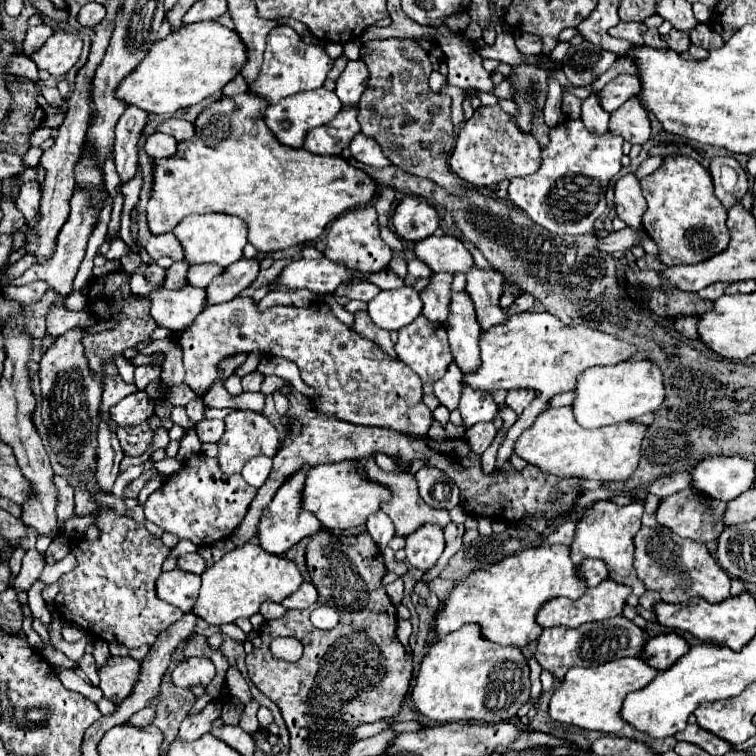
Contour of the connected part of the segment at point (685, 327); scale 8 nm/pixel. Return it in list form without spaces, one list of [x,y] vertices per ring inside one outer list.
[[[685,316],[685,318],[679,318],[675,322],[675,330],[679,330],[685,338],[697,338],[699,336],[697,324],[699,324],[697,316]]]

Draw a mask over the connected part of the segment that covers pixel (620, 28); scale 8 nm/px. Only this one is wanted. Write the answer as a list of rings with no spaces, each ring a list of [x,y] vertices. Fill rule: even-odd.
[[[619,22],[617,26],[613,26],[609,30],[609,34],[613,38],[625,38],[635,46],[643,44],[643,32],[647,30],[647,26],[643,22]]]

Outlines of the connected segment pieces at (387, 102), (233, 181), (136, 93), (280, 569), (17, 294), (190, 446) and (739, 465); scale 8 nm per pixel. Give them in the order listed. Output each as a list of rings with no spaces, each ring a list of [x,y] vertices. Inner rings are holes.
[[[387,38],[387,40],[371,40],[361,46],[361,60],[369,66],[369,84],[359,100],[359,124],[361,132],[367,136],[373,136],[381,148],[383,154],[401,170],[409,174],[417,174],[423,178],[429,178],[443,186],[449,194],[465,194],[463,186],[451,174],[447,158],[451,156],[453,144],[455,144],[455,126],[451,124],[451,98],[445,94],[435,94],[429,88],[429,74],[431,74],[431,62],[427,52],[417,40],[407,38]]]
[[[251,92],[231,98],[223,96],[219,102],[199,114],[195,120],[193,140],[179,142],[175,156],[155,160],[155,186],[147,204],[147,222],[153,234],[171,232],[181,222],[181,218],[193,212],[225,212],[247,222],[249,242],[259,254],[275,252],[317,240],[325,226],[331,224],[339,214],[357,206],[365,206],[373,200],[377,186],[371,182],[371,176],[359,168],[353,168],[343,156],[315,156],[305,148],[291,150],[289,146],[283,146],[271,134],[271,130],[267,130],[265,118],[261,114],[269,106],[271,102]]]
[[[203,20],[181,26],[165,40],[153,44],[149,54],[117,88],[117,96],[127,104],[139,106],[149,114],[173,114],[181,108],[199,104],[203,98],[221,92],[247,64],[247,46],[235,30],[217,20]]]
[[[251,542],[225,554],[219,562],[207,568],[201,578],[203,584],[193,608],[197,616],[215,626],[233,622],[237,618],[251,618],[259,612],[259,606],[263,602],[283,602],[303,584],[303,576],[293,560],[279,554],[267,554],[267,550]]]
[[[43,280],[25,284],[25,286],[5,286],[5,288],[3,288],[5,298],[17,300],[17,302],[21,302],[21,304],[31,304],[31,302],[41,300],[47,290],[49,290],[49,286],[47,286],[47,282],[43,282]]]
[[[193,426],[193,428],[189,428],[189,430],[185,432],[185,436],[181,438],[181,446],[179,446],[179,452],[177,452],[177,460],[179,460],[179,462],[189,460],[191,456],[199,454],[199,448],[201,448],[201,440],[199,440],[199,436],[197,436],[197,432],[195,432],[195,426]]]
[[[705,458],[691,472],[693,488],[709,498],[729,502],[755,484],[755,464],[747,458]]]

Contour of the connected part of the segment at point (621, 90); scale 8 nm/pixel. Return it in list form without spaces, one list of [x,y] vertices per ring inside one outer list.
[[[623,74],[623,76],[617,76],[615,80],[611,80],[609,84],[605,84],[605,88],[599,92],[599,102],[607,112],[613,112],[625,100],[633,98],[635,94],[639,94],[639,90],[641,90],[639,76]]]

